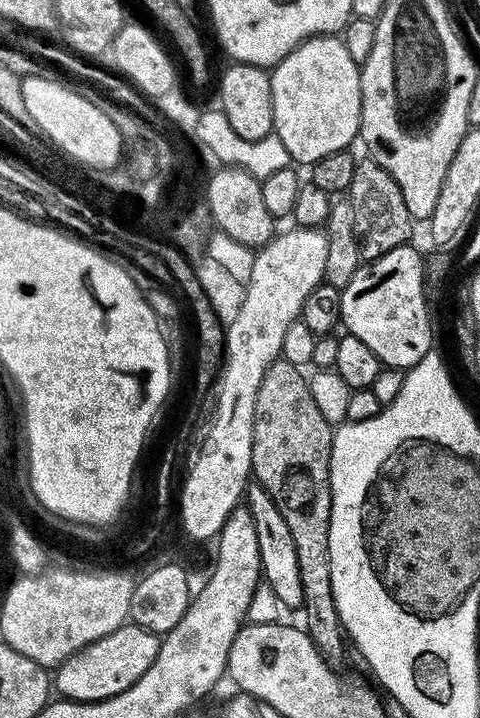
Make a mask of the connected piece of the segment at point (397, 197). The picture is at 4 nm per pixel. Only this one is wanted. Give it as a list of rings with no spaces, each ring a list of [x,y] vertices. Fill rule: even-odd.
[[[364,158],[355,165],[352,185],[346,193],[354,206],[353,232],[356,235],[357,248],[361,261],[371,262],[382,258],[382,254],[390,254],[390,250],[400,248],[413,238],[414,221],[410,210],[406,210],[406,198],[402,198],[402,190],[398,190],[398,182],[390,178],[390,174],[378,162]]]

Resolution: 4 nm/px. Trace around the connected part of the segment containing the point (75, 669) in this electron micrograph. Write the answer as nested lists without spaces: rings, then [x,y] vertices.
[[[126,622],[118,630],[98,638],[92,644],[87,644],[80,652],[75,652],[70,658],[63,660],[54,672],[55,691],[60,692],[59,695],[63,699],[73,702],[95,702],[110,698],[114,694],[122,694],[122,690],[134,686],[134,682],[138,682],[138,678],[142,678],[142,674],[146,674],[146,670],[150,670],[150,662],[154,662],[160,649],[160,642],[161,637],[157,633],[146,630],[137,624]]]

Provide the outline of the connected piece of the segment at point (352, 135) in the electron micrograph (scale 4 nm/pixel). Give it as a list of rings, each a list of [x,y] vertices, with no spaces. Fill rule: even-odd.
[[[336,34],[311,36],[271,69],[274,135],[282,138],[297,165],[311,166],[326,158],[326,154],[345,151],[348,143],[359,137],[360,69]]]

